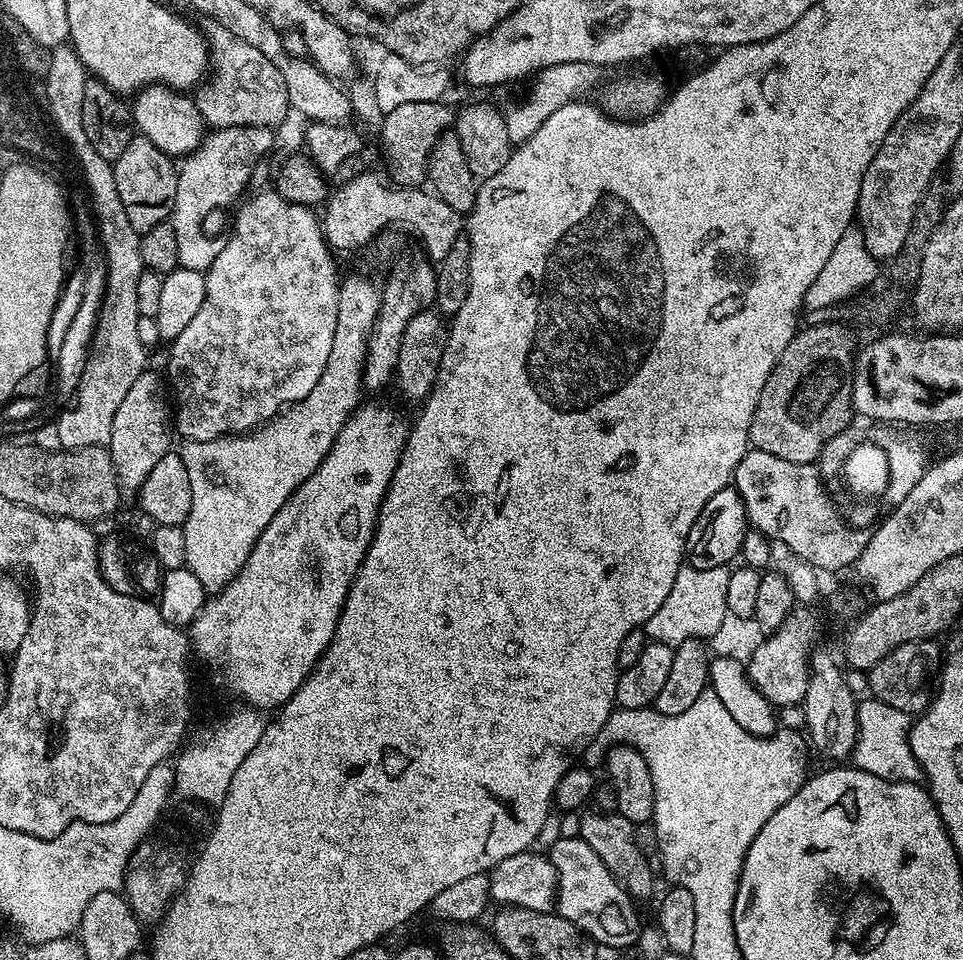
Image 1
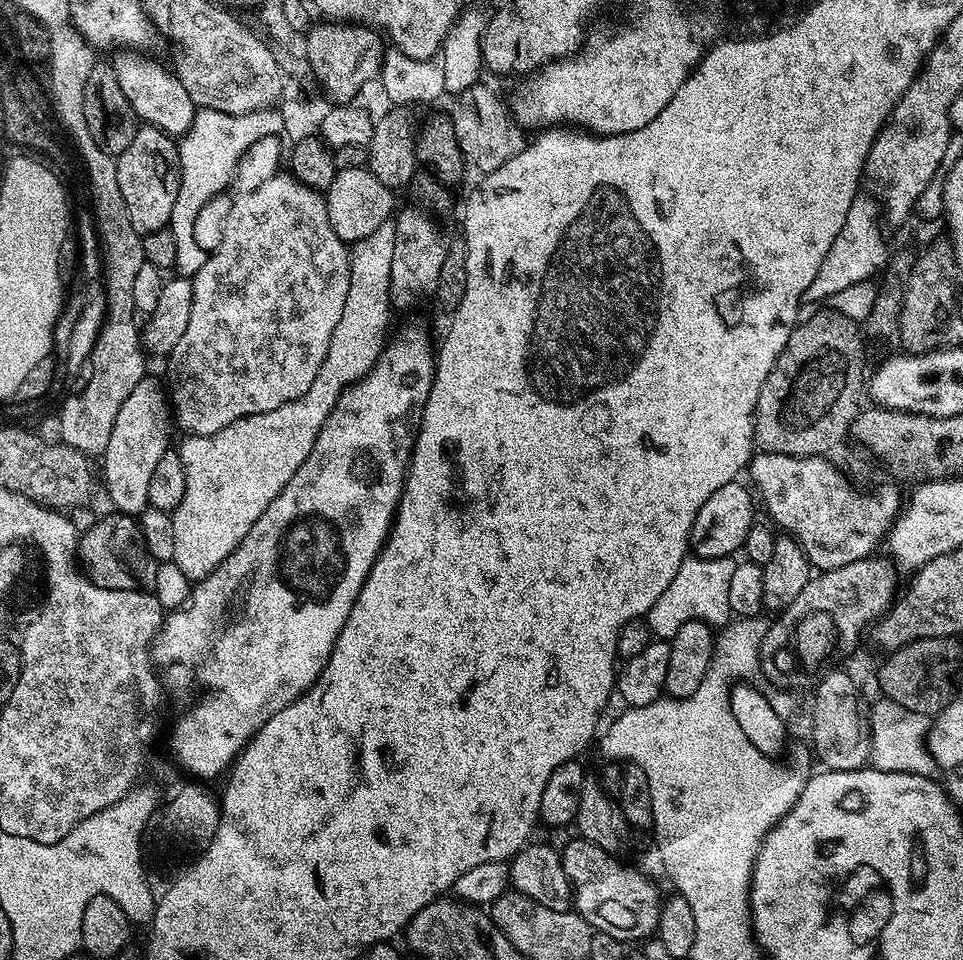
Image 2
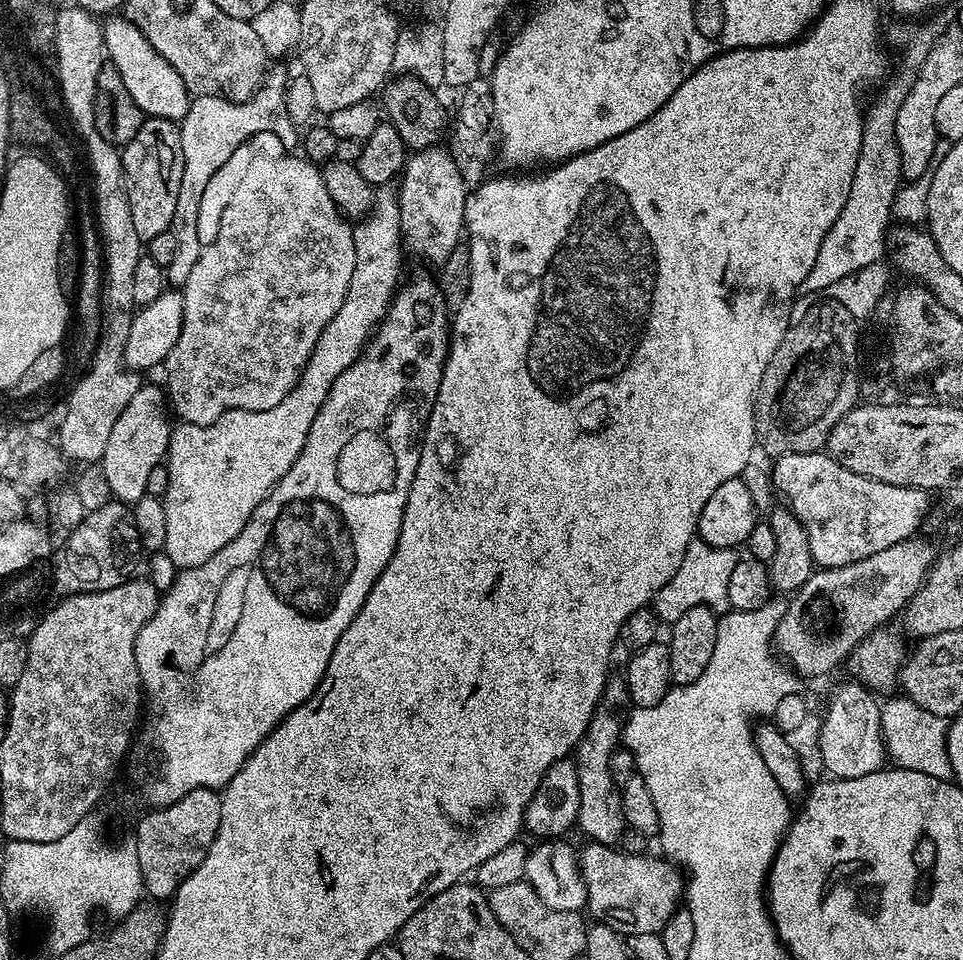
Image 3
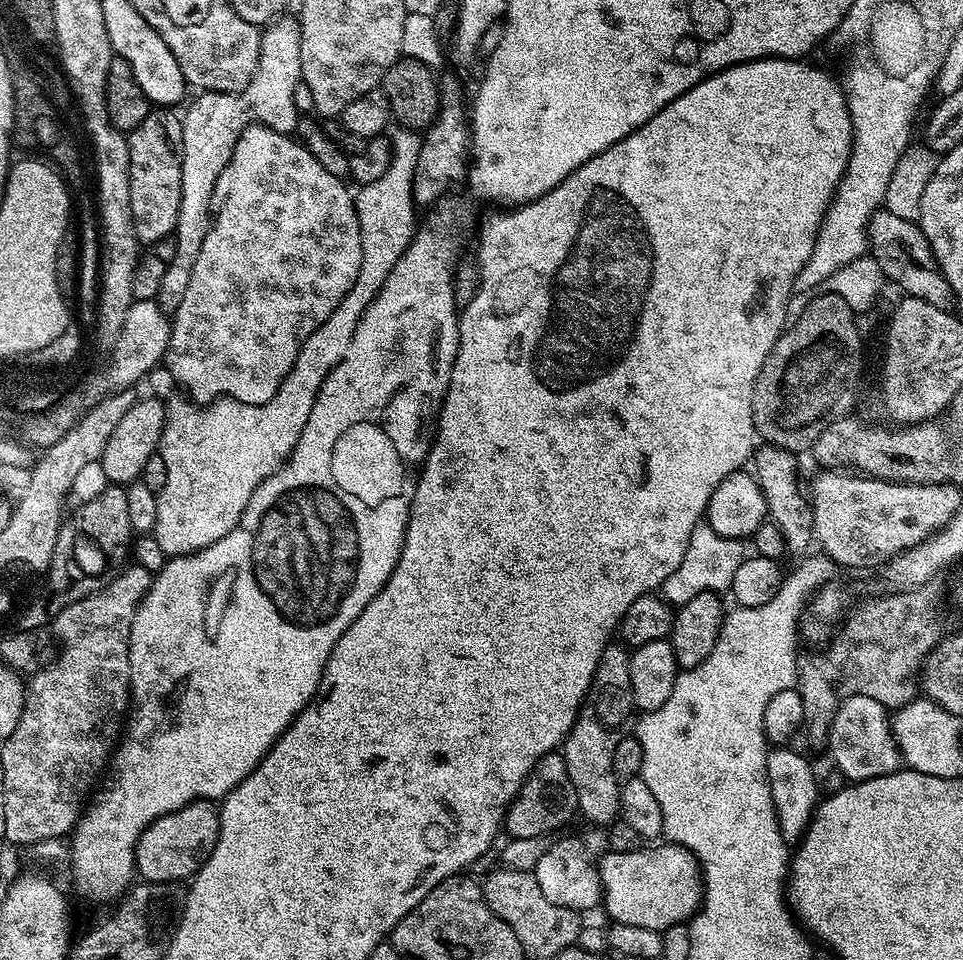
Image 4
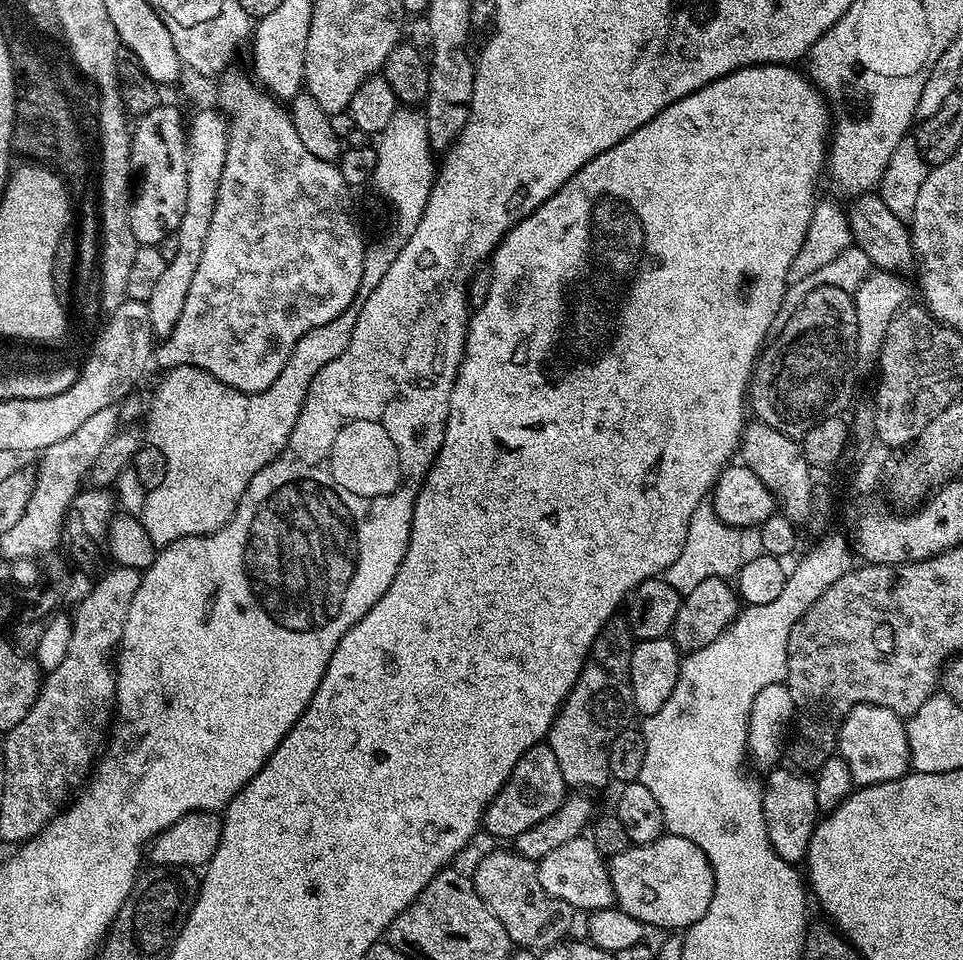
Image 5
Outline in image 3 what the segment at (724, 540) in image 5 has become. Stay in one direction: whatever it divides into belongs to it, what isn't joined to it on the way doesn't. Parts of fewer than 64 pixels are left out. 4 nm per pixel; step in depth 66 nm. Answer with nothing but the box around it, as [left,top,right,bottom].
[652,538,739,624]

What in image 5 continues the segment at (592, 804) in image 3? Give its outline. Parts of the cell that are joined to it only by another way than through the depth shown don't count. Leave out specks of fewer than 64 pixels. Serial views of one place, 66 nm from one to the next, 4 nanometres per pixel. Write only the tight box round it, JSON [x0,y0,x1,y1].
[546,623,634,790]

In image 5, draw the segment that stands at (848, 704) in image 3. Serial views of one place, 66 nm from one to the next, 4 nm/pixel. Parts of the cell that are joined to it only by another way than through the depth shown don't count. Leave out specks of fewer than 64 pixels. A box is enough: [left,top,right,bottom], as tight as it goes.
[836,704,912,786]

